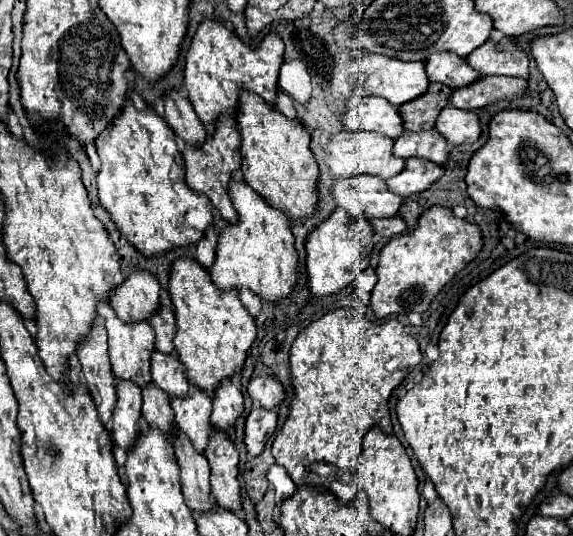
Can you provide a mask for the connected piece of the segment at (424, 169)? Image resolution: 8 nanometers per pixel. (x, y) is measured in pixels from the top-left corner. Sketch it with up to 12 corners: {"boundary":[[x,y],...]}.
{"boundary":[[411,157],[405,169],[387,179],[391,193],[425,191],[443,167]]}

